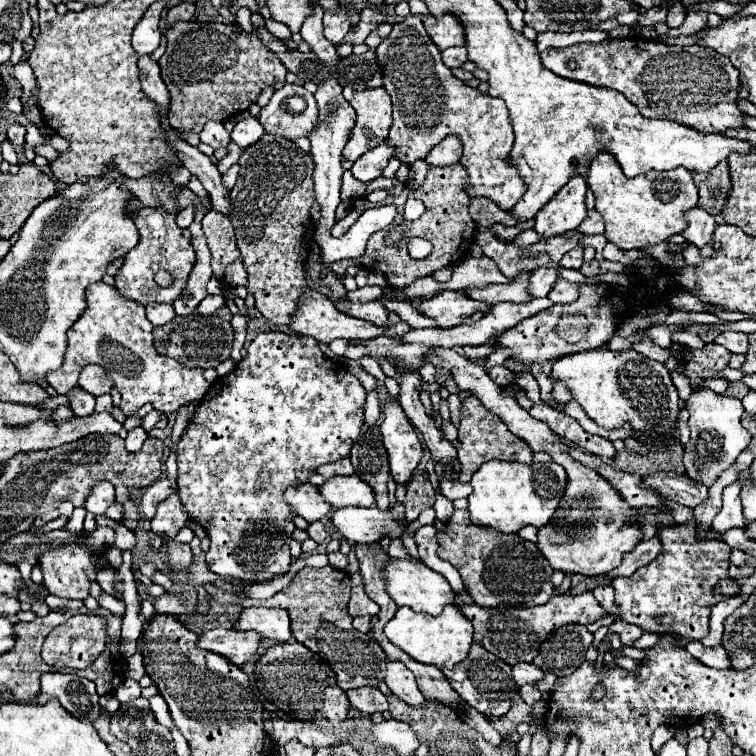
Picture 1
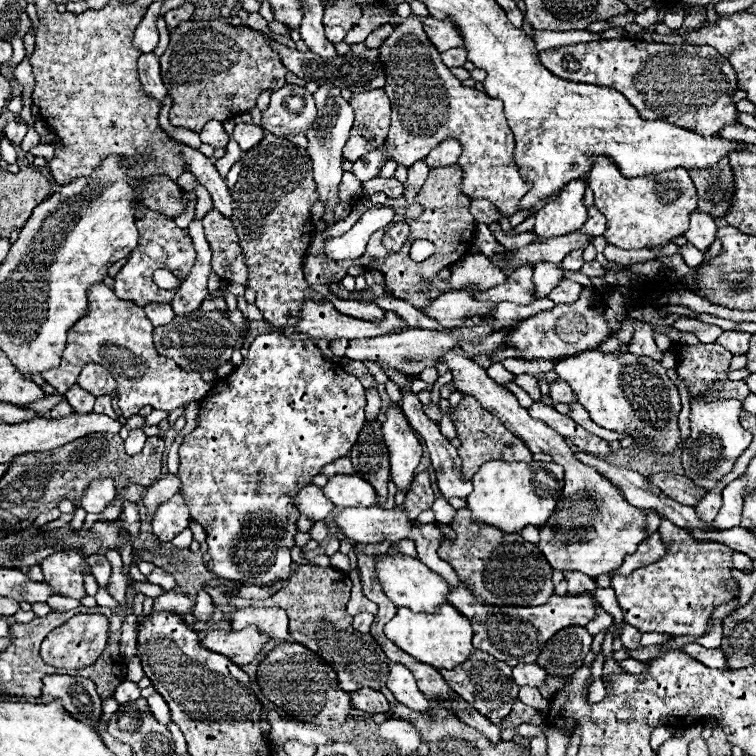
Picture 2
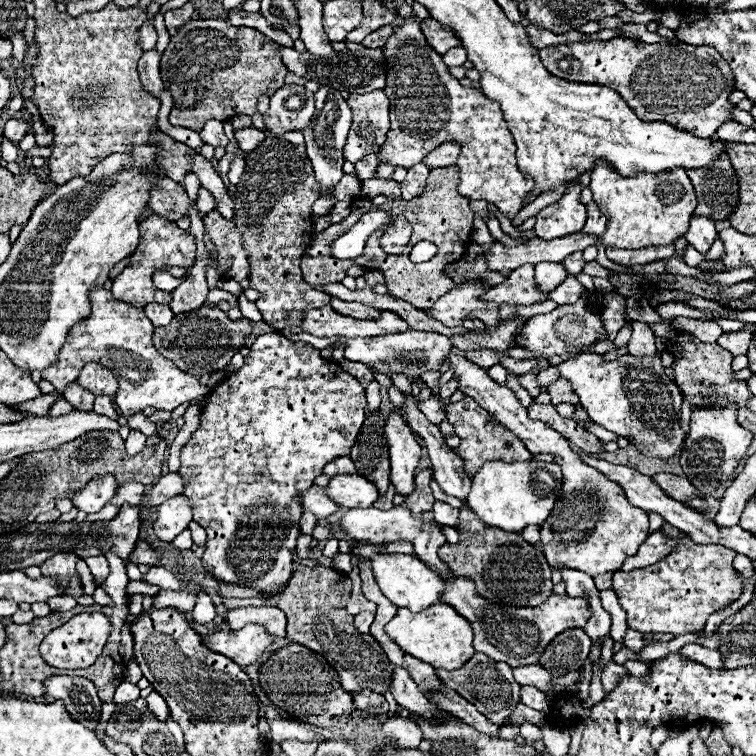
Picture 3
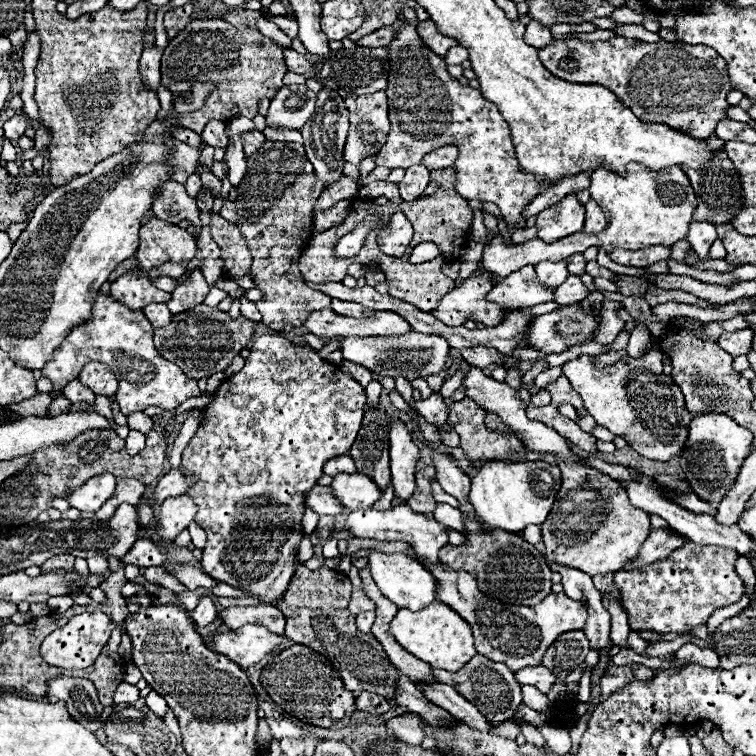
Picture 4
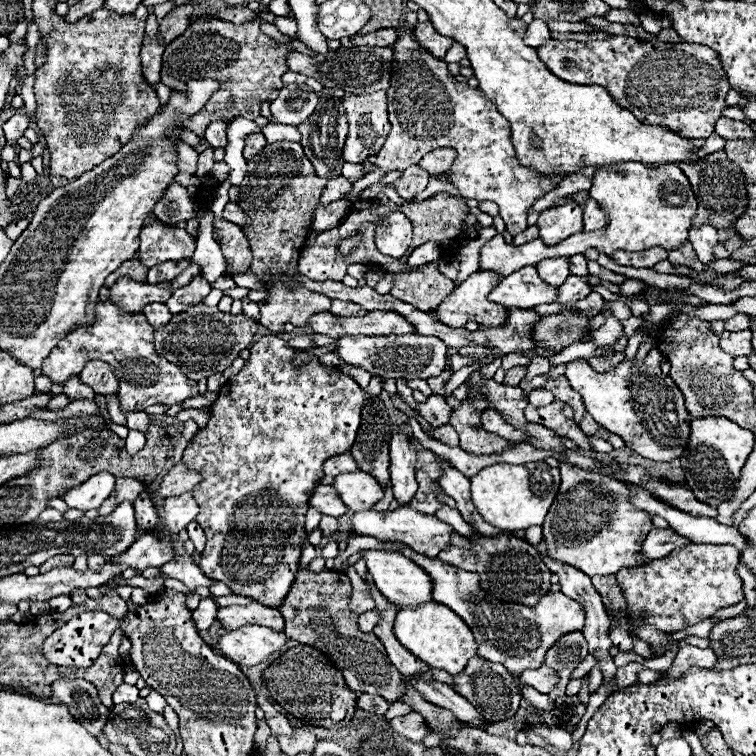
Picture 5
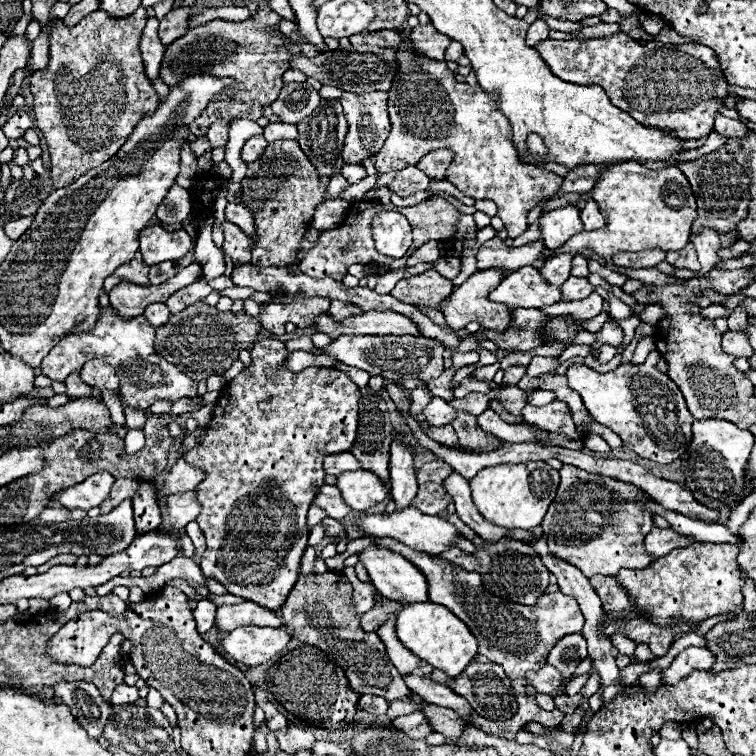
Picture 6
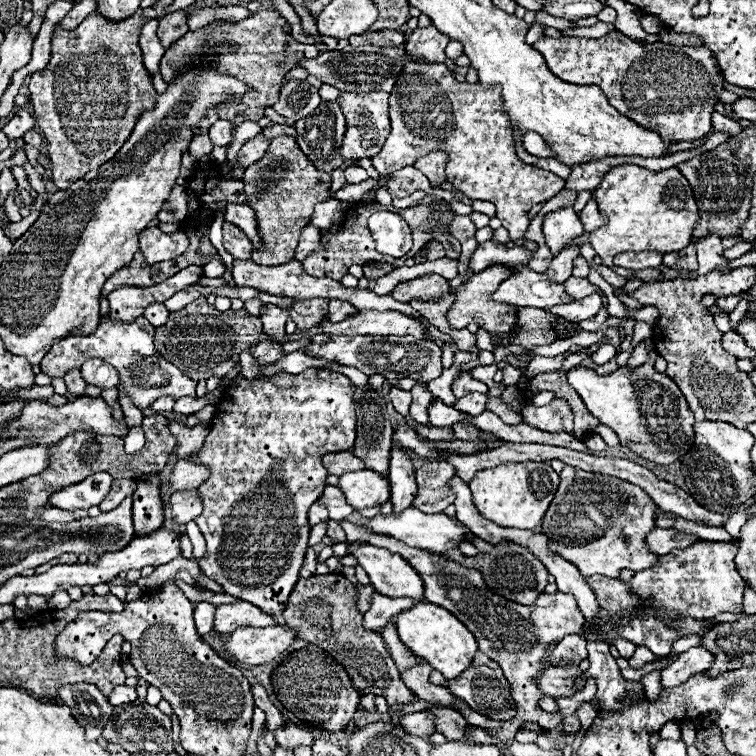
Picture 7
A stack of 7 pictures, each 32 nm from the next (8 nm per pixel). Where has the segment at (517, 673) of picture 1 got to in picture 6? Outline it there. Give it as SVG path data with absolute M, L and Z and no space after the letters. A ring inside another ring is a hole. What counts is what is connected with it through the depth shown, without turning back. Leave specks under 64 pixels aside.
M546 664L544 668L540 668L540 672L528 674L528 680L534 684L534 688L540 694L556 694L562 688L564 676L562 676L560 670L556 670L554 666Z

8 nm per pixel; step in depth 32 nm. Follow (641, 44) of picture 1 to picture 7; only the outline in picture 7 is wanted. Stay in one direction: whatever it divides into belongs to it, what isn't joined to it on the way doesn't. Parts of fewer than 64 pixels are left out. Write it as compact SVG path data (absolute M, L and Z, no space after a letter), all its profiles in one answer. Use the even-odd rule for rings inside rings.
M610 32L602 38L540 38L532 44L538 52L542 52L548 68L562 80L580 84L580 86L600 86L608 96L610 104L626 114L630 120L640 124L646 130L658 132L662 140L686 142L704 138L710 130L710 114L714 112L714 102L724 90L722 76L716 72L716 60L706 46L672 46L664 42L656 44L638 44L624 36L622 32Z

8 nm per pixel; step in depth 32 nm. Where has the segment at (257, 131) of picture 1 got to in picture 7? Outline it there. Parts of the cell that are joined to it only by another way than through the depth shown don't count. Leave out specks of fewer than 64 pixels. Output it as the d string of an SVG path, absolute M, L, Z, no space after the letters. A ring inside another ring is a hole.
M254 136L252 140L248 140L248 142L240 148L240 152L238 152L238 156L236 156L238 164L240 164L242 168L248 168L248 164L254 164L256 160L260 160L260 158L266 154L268 144L270 144L270 142L268 142L264 136Z

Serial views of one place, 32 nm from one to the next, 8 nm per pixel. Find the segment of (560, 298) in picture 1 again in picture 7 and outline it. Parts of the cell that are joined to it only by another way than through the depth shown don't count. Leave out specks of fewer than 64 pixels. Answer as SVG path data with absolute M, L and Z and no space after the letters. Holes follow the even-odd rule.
M570 276L570 278L564 282L564 286L566 286L568 296L572 296L574 300L580 300L595 292L599 293L599 288L591 284L587 278Z

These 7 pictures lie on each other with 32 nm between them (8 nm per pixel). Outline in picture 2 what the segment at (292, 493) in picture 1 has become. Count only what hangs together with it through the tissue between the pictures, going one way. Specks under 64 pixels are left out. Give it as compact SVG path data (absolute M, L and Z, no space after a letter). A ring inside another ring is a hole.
M314 484L302 488L302 492L296 494L294 502L300 508L300 514L308 514L316 522L324 520L332 510L336 510L336 506L324 496L322 488Z

